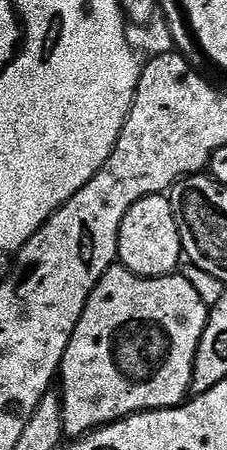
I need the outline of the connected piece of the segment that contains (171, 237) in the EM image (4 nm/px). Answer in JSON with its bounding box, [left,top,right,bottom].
[118,194,184,278]

